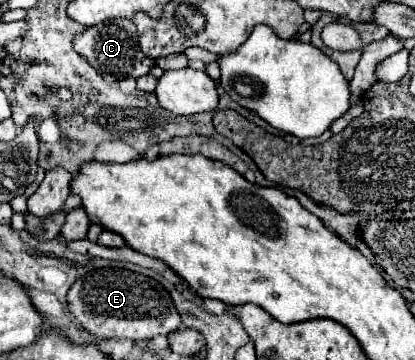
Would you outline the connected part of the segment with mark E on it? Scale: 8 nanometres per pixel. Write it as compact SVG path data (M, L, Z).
M96 268L82 274L66 298L72 316L98 338L128 338L136 342L158 334L166 336L180 328L180 314L162 284L124 268Z

